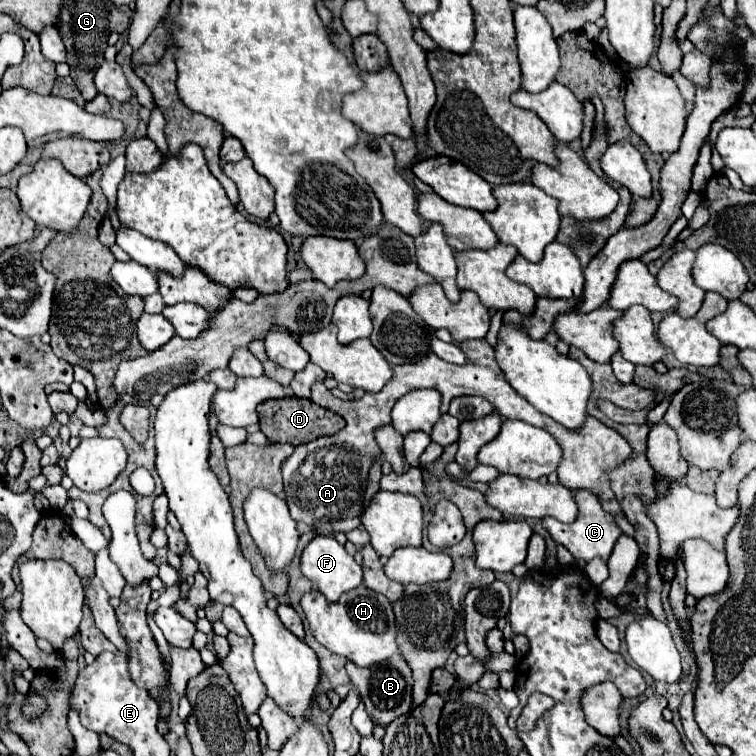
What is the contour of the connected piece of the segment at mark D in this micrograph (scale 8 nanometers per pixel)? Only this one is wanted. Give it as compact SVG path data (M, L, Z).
M283 397L275 401L265 401L257 407L257 415L259 415L261 431L271 443L301 445L325 435L335 435L337 431L345 427L345 419L341 415L315 405L311 399L299 399L299 397Z

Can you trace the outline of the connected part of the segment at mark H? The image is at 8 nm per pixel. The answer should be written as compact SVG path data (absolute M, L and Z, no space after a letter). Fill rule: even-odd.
M359 585L343 593L337 603L329 603L327 599L323 599L323 595L317 595L319 591L305 593L301 597L301 607L305 611L309 631L331 653L343 655L359 667L371 667L399 653L399 647L395 643L393 607L381 593L375 593L365 585Z

